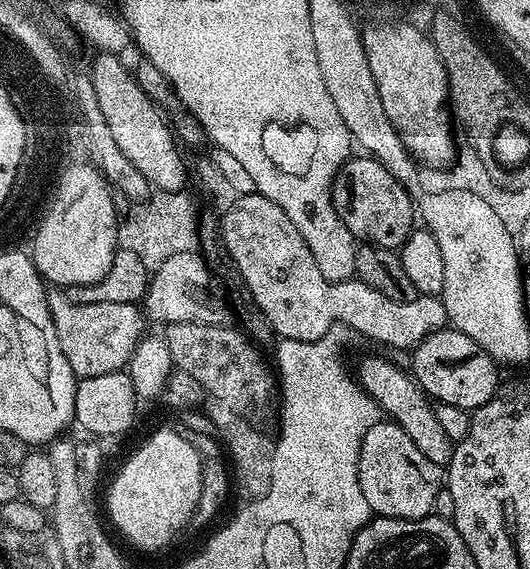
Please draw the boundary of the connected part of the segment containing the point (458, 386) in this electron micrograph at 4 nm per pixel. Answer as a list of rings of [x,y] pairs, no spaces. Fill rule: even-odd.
[[[444,329],[429,336],[414,348],[415,371],[413,378],[420,388],[424,387],[440,404],[459,406],[471,413],[485,405],[501,386],[500,368],[469,336],[456,329]]]

